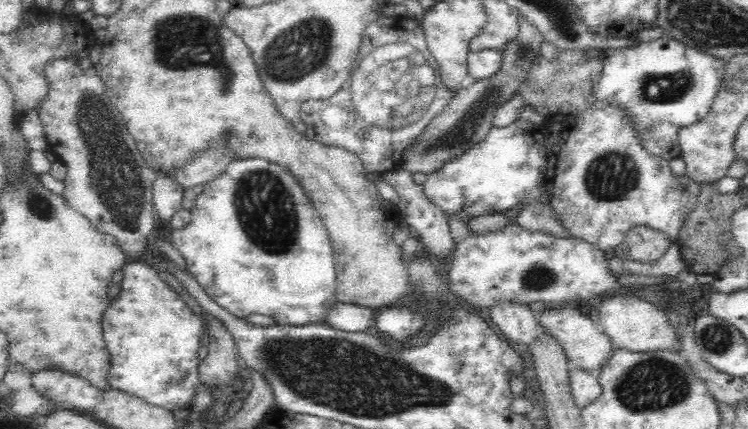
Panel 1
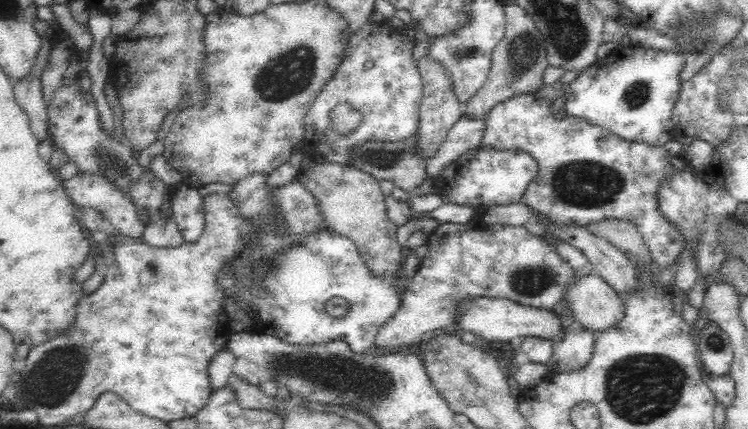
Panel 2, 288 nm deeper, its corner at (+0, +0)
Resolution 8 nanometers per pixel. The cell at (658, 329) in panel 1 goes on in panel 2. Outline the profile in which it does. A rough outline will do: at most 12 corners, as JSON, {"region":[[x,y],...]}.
{"region":[[578,276],[564,294],[572,322],[594,334],[624,318],[604,278]]}

